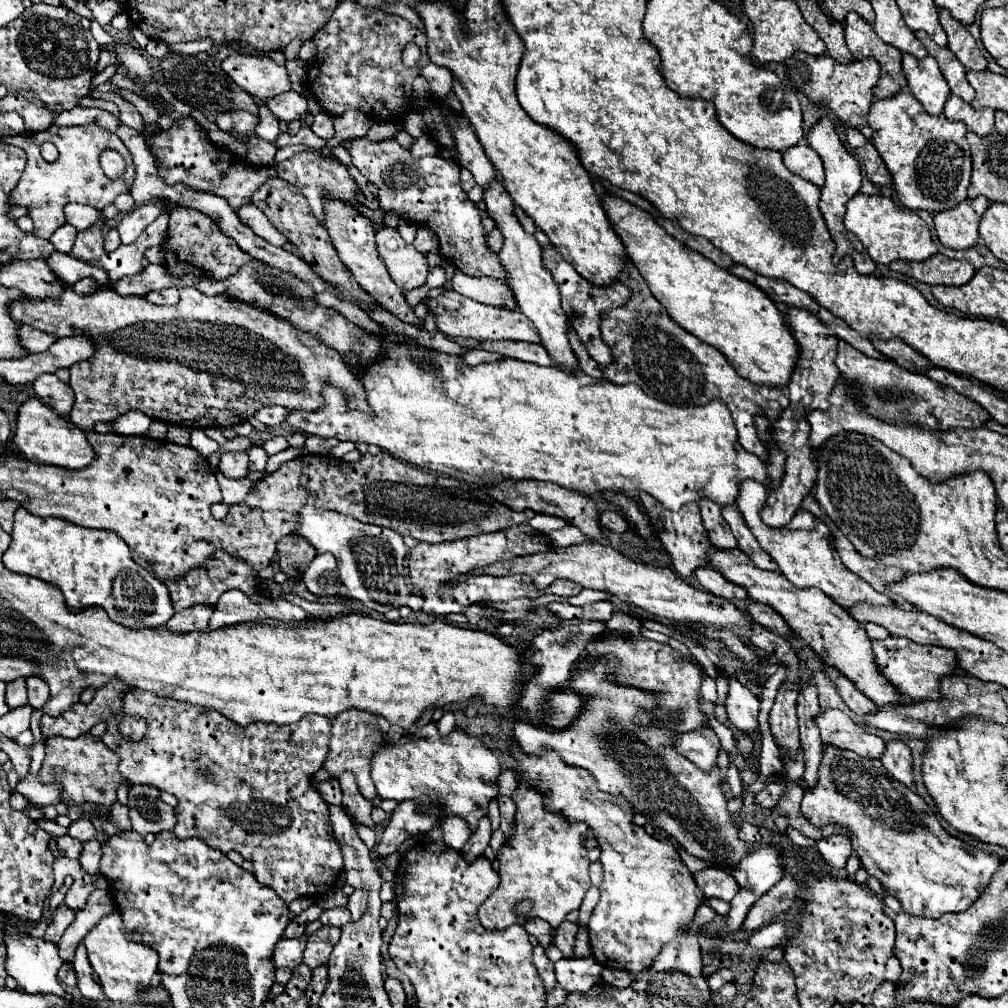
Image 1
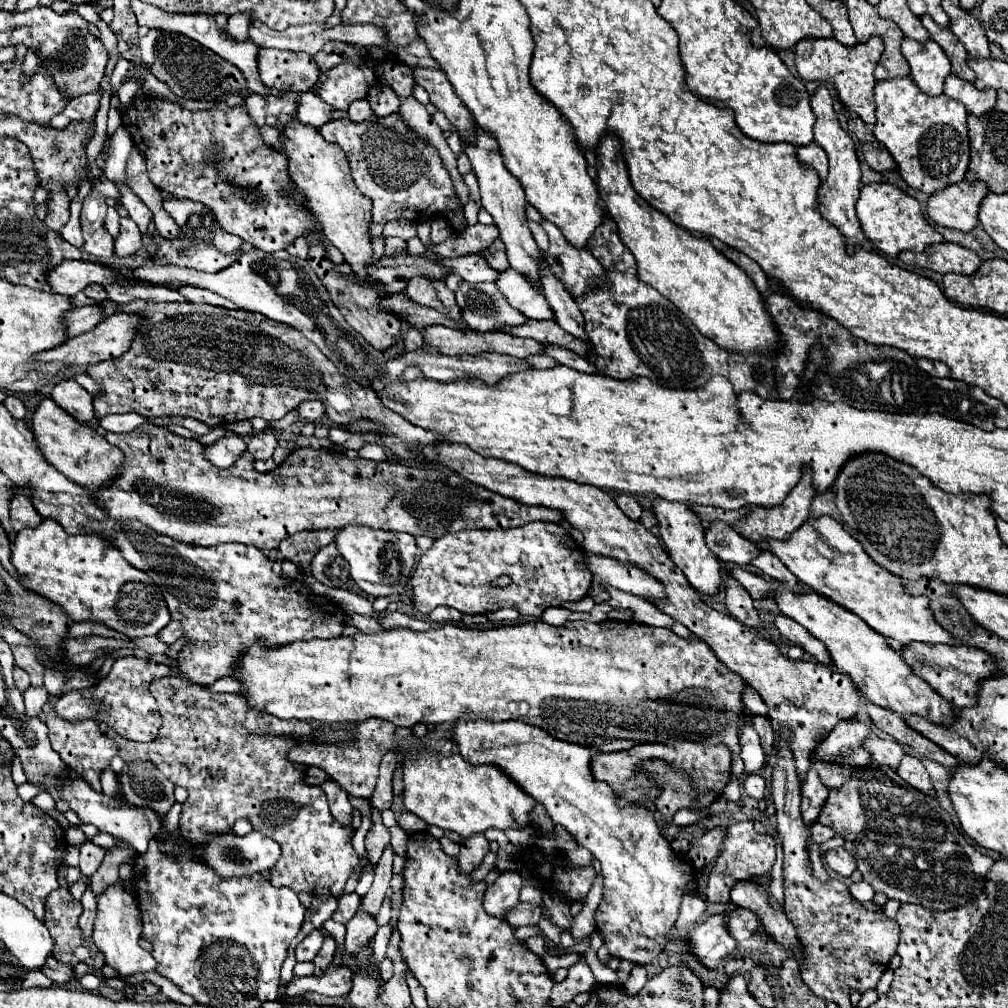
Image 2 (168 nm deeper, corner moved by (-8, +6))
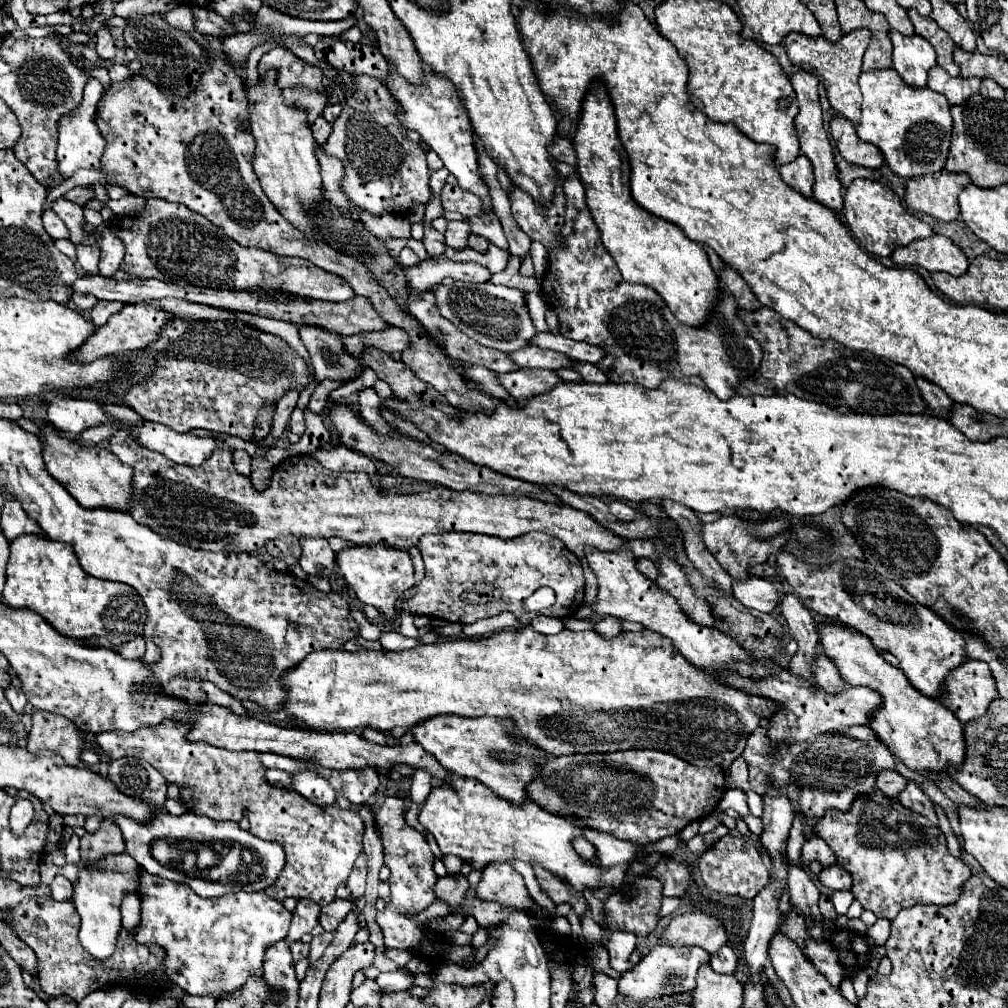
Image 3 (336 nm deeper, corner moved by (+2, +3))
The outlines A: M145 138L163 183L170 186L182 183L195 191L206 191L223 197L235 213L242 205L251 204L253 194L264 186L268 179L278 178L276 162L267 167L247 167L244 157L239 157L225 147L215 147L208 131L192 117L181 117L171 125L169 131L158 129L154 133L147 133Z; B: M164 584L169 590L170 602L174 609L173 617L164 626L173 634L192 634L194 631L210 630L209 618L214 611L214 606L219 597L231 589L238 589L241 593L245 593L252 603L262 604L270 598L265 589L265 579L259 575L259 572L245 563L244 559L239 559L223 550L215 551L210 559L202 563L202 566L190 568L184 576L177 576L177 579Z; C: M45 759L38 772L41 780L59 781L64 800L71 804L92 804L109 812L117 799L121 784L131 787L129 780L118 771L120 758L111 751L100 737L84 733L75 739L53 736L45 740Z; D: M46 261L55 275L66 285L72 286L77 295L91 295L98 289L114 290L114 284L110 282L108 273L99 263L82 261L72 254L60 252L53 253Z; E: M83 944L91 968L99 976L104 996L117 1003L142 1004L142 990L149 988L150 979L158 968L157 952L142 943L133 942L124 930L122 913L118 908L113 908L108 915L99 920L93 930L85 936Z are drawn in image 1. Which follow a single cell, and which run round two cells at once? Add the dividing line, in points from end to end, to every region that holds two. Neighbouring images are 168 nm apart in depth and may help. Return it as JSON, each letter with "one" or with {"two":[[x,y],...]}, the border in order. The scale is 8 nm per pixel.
{"A":"one","B":{"two":[[213,606],[188,606],[174,613]]},"C":"one","D":{"two":[[72,286],[80,278],[89,277],[100,288]]},"E":"one"}

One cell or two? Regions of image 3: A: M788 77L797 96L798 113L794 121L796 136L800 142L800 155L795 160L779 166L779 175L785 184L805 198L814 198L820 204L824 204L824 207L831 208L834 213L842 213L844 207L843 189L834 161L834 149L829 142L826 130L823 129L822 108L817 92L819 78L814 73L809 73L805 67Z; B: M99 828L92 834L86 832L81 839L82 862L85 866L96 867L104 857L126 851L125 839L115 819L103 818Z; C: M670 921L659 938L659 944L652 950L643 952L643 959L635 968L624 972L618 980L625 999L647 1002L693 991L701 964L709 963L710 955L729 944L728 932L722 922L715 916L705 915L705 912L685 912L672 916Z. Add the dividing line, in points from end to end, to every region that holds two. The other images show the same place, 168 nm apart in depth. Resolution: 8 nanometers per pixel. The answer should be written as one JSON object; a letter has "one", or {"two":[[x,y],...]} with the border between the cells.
{"A":{"two":[[800,154],[802,153],[807,158],[812,168],[814,178],[812,195],[814,197]]},"B":"one","C":{"two":[[658,945],[698,946],[710,954]]}}

